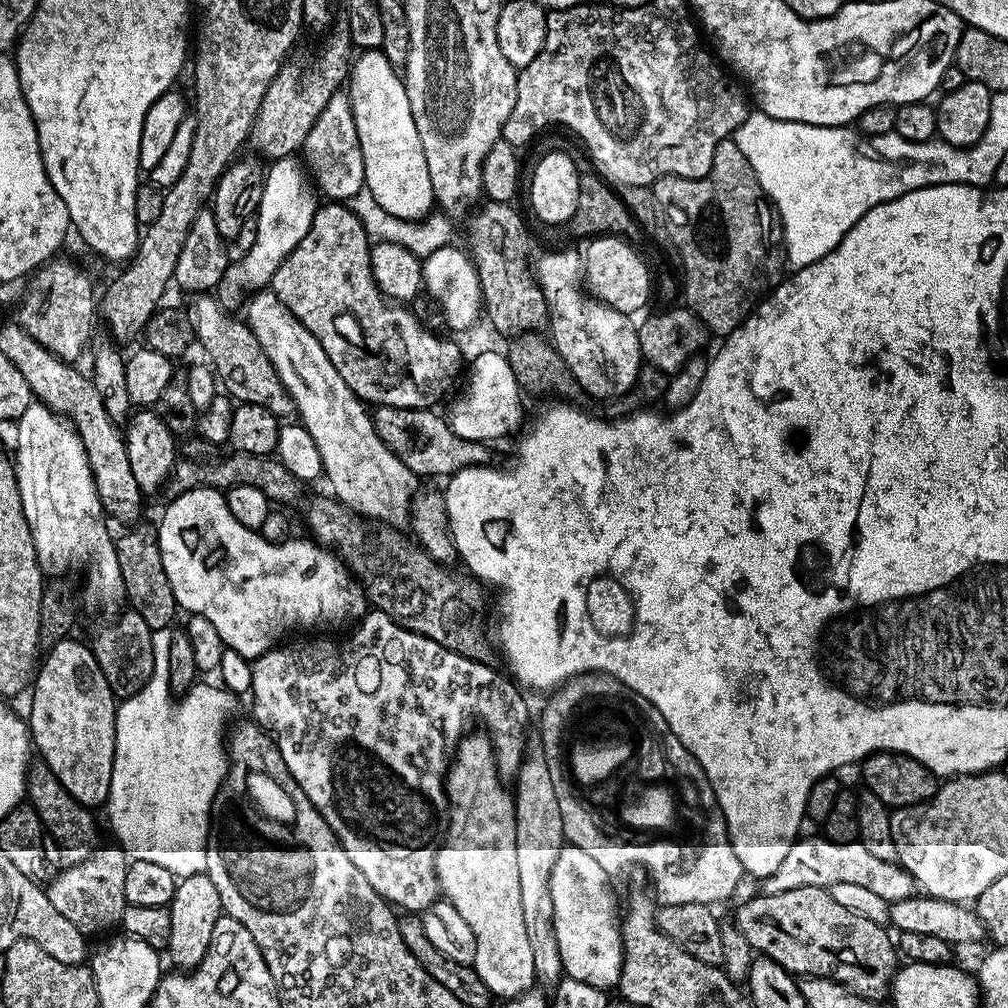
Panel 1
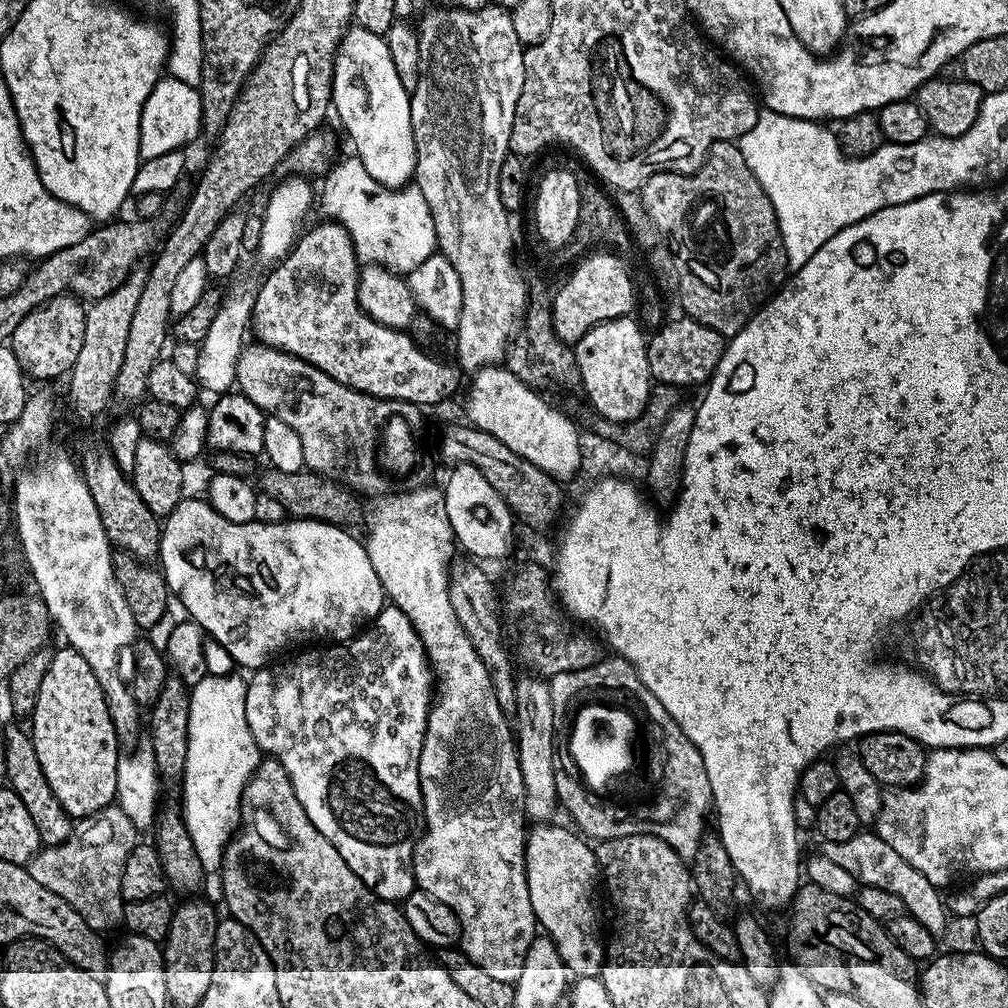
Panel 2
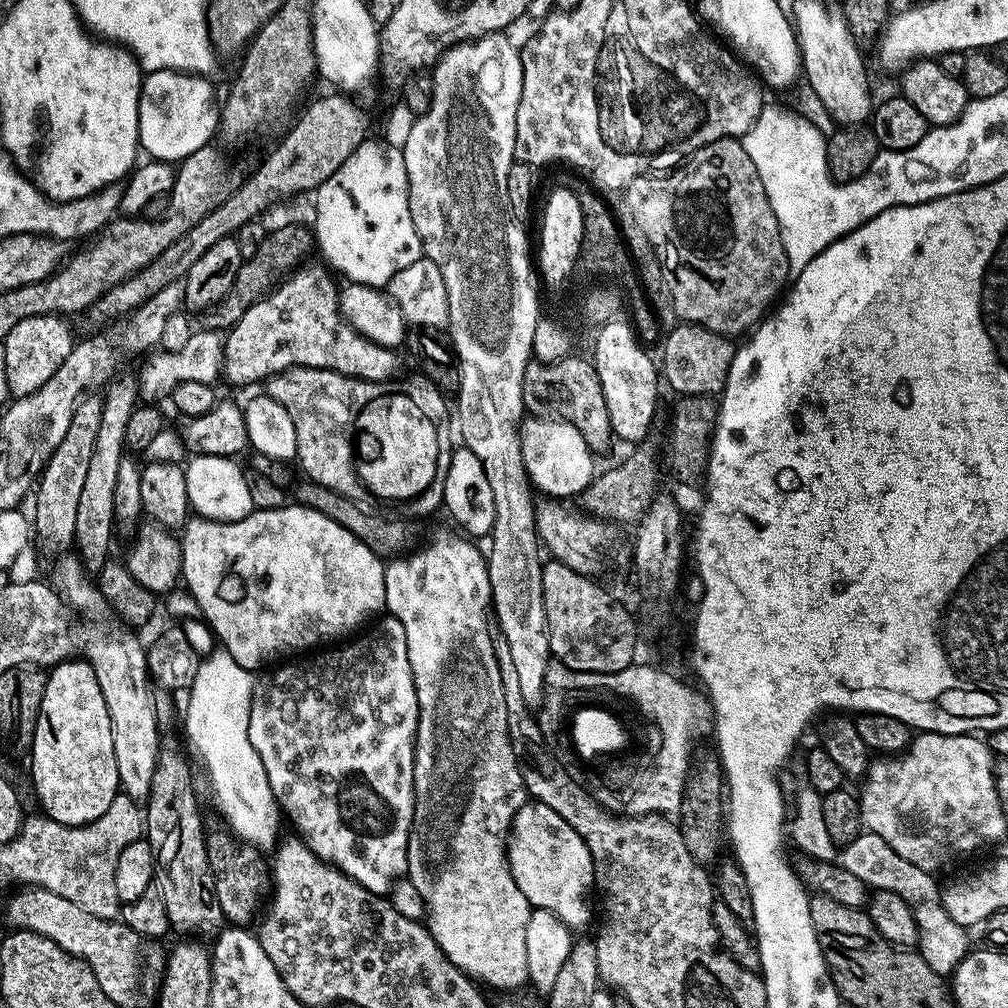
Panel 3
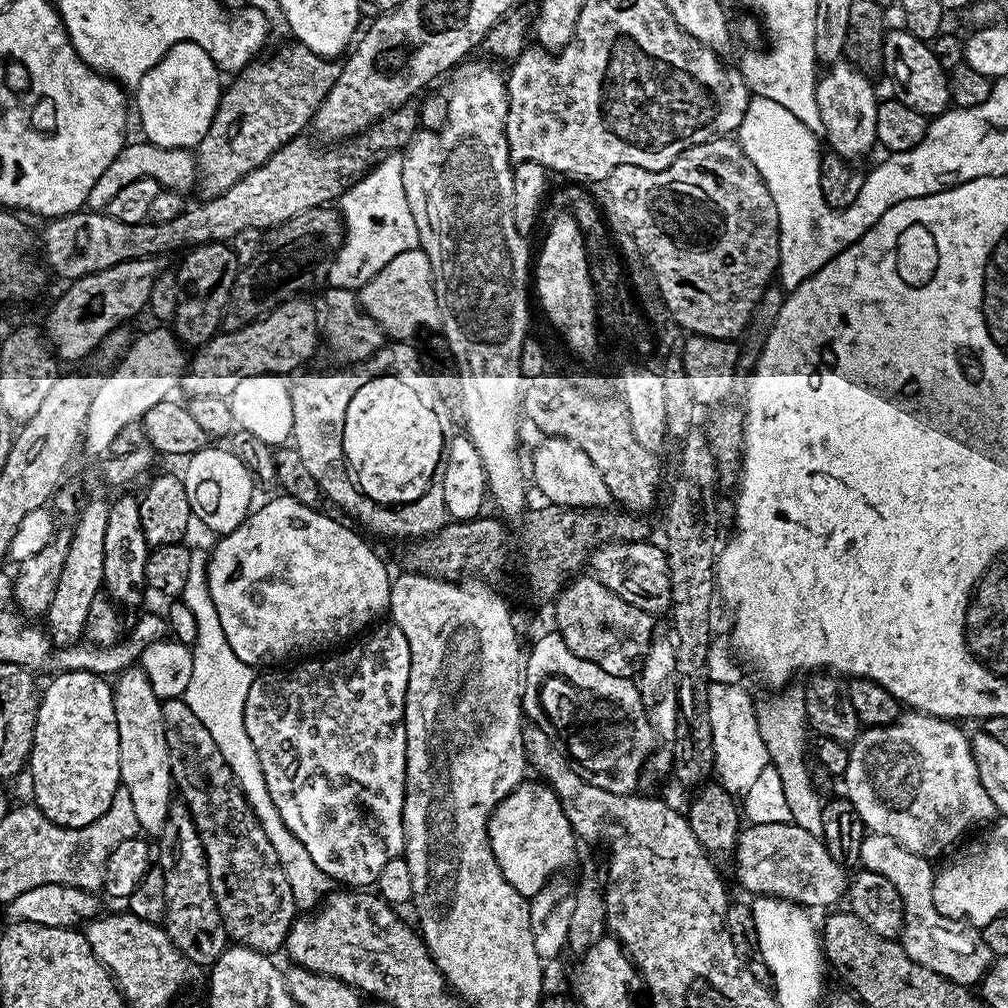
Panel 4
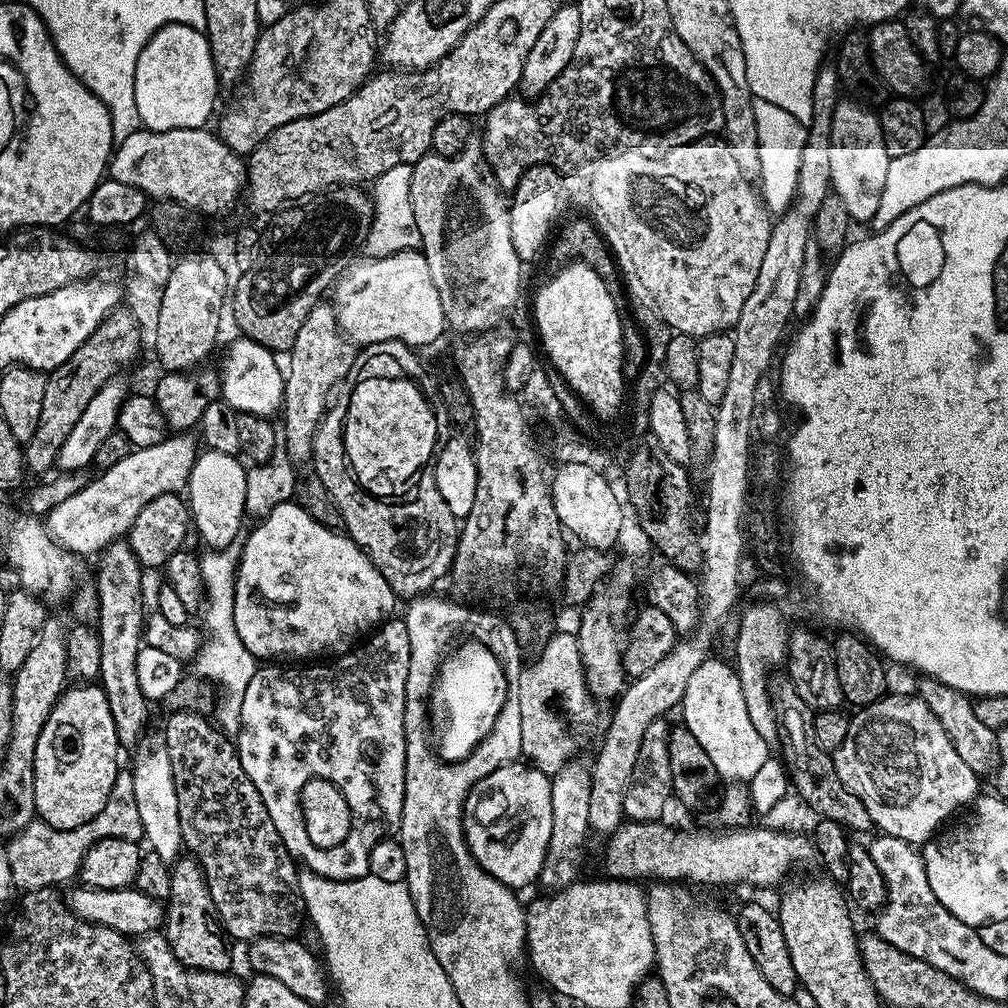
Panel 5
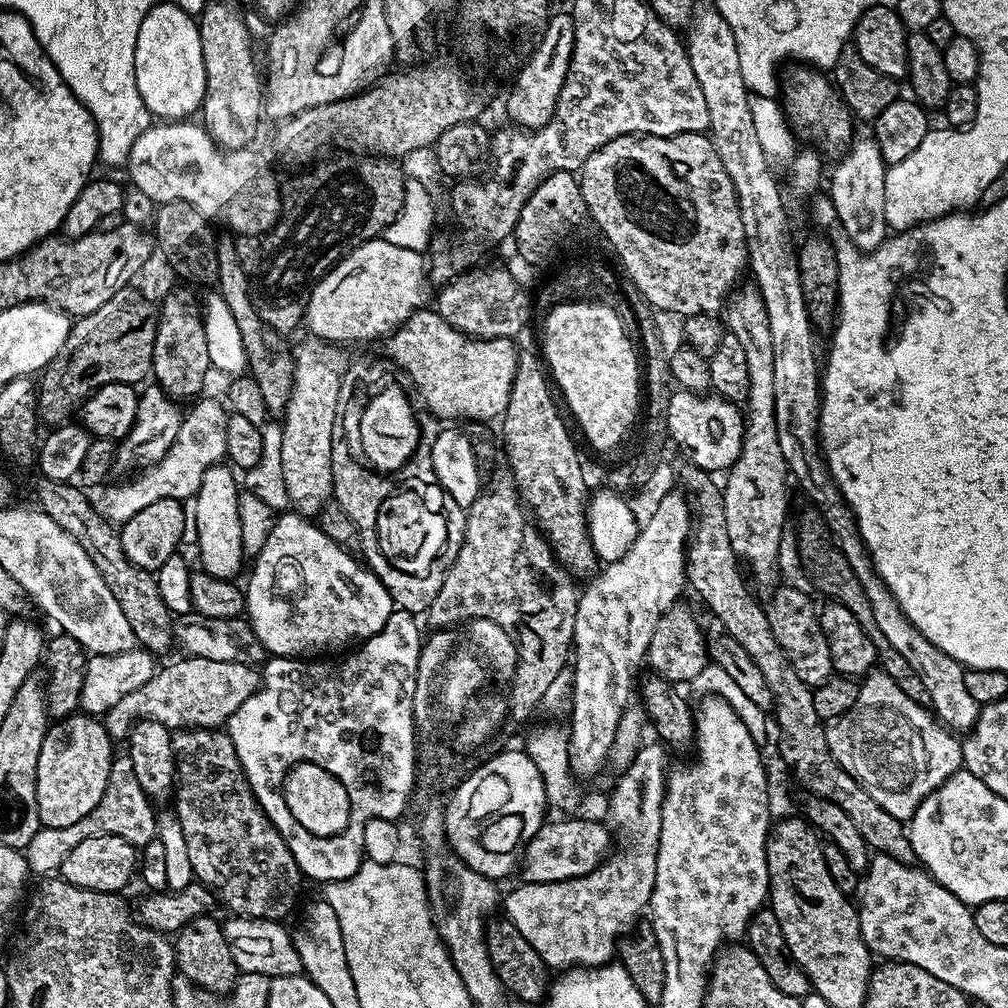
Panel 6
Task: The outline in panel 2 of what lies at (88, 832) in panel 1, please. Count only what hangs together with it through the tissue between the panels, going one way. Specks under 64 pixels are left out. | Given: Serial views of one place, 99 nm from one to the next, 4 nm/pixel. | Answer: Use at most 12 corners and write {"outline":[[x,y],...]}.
{"outline":[[4,728],[4,772],[41,845],[66,842],[73,817],[54,798],[31,735]]}

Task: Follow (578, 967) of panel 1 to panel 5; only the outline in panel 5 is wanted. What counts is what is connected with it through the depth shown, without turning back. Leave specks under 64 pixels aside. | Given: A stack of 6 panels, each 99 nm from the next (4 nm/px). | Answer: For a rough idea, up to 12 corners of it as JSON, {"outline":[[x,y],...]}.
{"outline":[[513,762],[473,785],[472,857],[513,890],[535,885],[552,782]]}

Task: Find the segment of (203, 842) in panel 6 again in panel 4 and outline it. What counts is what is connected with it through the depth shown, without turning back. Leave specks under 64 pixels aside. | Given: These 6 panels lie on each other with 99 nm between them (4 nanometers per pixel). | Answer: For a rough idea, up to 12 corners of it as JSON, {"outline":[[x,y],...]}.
{"outline":[[161,708],[173,785],[233,943],[287,943],[277,851],[206,726]]}

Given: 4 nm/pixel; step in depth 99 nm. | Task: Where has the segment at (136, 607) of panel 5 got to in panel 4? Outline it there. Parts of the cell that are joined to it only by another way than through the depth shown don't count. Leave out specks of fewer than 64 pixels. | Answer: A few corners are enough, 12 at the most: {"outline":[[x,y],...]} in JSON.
{"outline":[[140,502],[108,506],[103,591],[121,609],[144,600],[150,546]]}

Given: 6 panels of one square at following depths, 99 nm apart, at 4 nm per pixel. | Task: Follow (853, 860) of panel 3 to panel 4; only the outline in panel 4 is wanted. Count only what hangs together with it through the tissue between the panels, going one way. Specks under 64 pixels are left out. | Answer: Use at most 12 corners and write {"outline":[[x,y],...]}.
{"outline":[[865,835],[860,864],[904,899],[911,960],[976,986],[994,963],[981,929],[938,914],[929,857]]}

